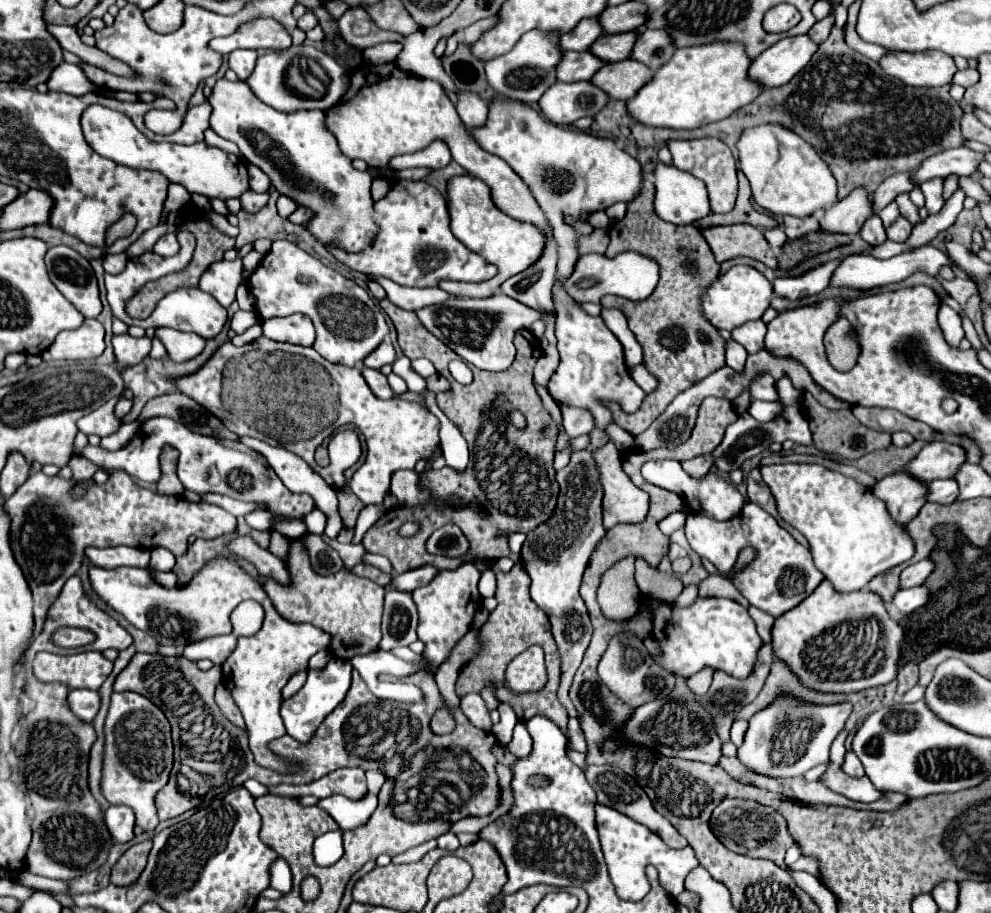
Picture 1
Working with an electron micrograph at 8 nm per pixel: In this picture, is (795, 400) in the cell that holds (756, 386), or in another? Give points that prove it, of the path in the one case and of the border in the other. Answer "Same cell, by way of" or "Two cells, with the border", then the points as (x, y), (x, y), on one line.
Two cells, with the border (776, 381), (774, 386), (776, 387), (776, 391), (778, 392), (779, 400)

